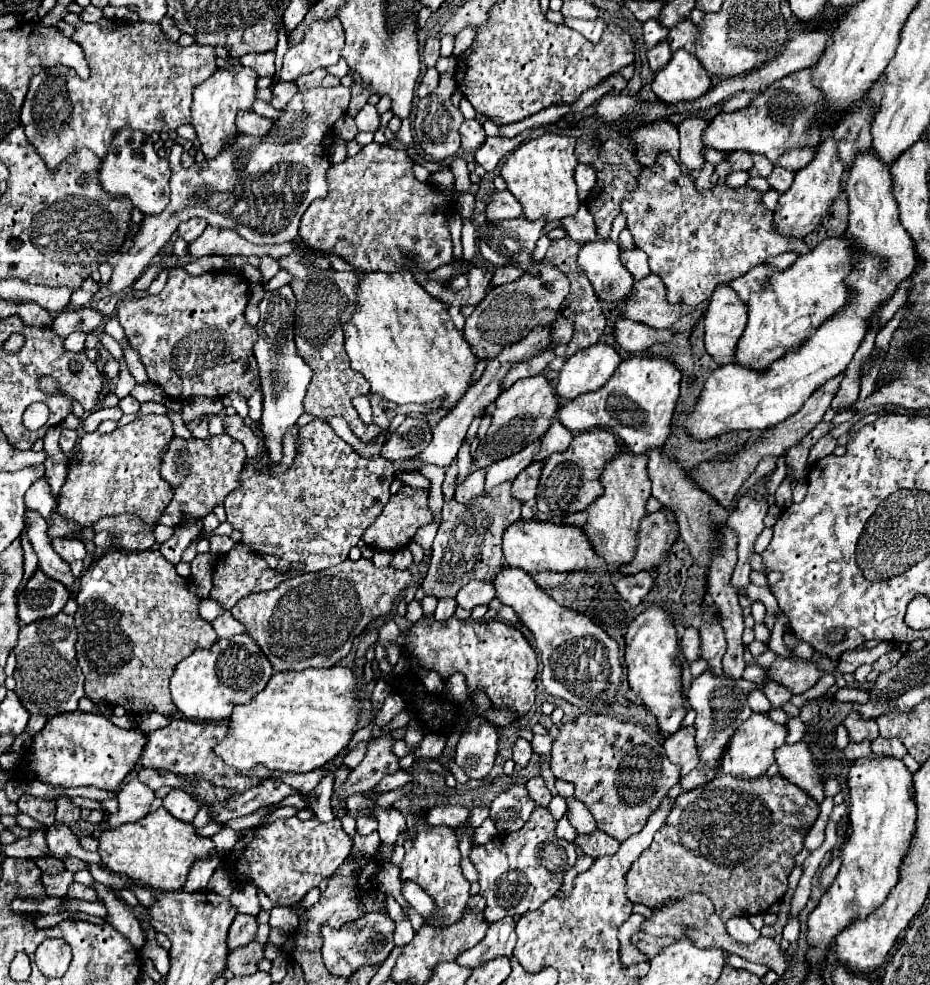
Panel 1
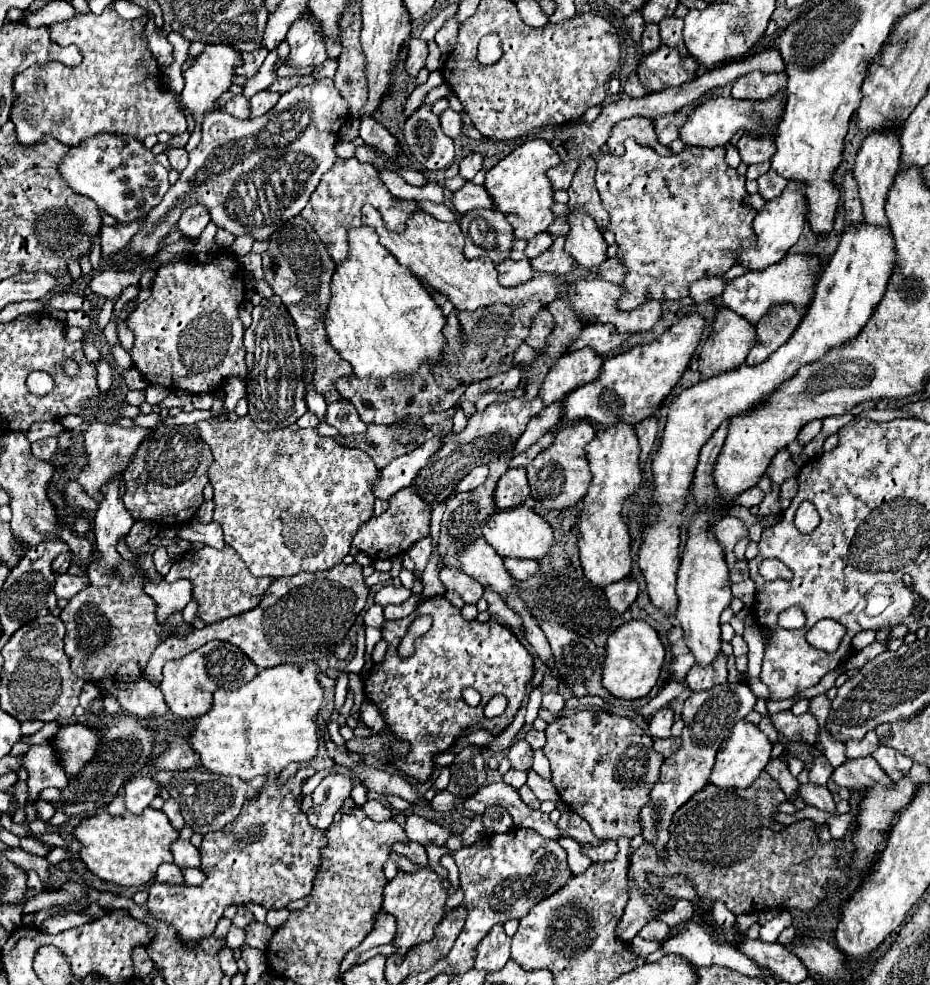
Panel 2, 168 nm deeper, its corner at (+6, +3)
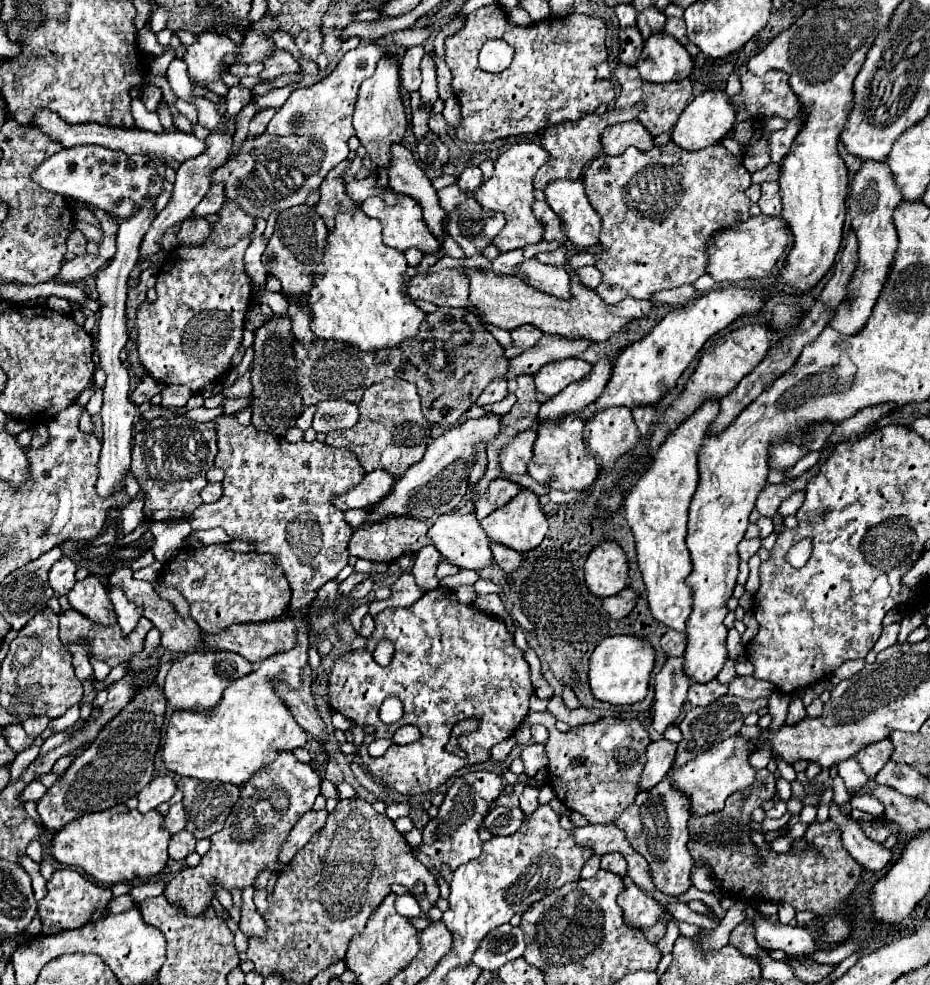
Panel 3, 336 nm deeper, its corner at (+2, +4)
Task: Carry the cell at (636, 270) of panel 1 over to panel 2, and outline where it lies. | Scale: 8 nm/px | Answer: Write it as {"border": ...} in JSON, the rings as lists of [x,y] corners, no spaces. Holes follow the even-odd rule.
{"border":[[[618,257],[606,259],[600,267],[600,277],[610,283],[622,283],[626,277],[626,267],[622,265],[622,259],[618,259]]]}

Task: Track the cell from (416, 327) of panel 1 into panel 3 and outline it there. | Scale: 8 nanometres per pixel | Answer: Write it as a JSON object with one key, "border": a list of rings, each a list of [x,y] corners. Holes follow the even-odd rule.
{"border":[[[360,208],[336,214],[336,224],[328,230],[322,260],[312,272],[314,286],[308,290],[308,306],[312,310],[310,328],[318,338],[334,338],[354,344],[360,350],[380,350],[384,346],[398,346],[404,338],[416,334],[420,322],[424,320],[424,312],[414,306],[412,298],[406,296],[408,262],[400,250],[384,246],[380,232],[380,222],[368,218]]]}

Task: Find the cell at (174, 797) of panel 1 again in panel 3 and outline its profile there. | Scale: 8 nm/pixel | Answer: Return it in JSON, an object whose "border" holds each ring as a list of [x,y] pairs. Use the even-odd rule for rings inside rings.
{"border":[[[172,804],[170,806],[168,814],[164,816],[164,826],[170,834],[176,834],[176,832],[186,828],[186,812],[184,812],[182,804]]]}

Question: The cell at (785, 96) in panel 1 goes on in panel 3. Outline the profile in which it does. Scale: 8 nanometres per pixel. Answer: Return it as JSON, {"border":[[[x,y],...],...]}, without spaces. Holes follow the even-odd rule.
{"border":[[[708,90],[700,96],[696,96],[684,108],[684,112],[680,114],[678,122],[674,124],[674,128],[670,132],[670,138],[682,150],[688,150],[688,152],[690,150],[700,150],[700,148],[716,144],[720,138],[724,138],[724,134],[728,134],[730,128],[734,126],[734,120],[736,120],[736,112],[732,110],[732,104],[726,98],[726,94],[720,92],[720,90]]]}

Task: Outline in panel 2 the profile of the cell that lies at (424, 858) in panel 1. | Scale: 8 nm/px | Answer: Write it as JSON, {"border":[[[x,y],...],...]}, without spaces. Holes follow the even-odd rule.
{"border":[[[416,865],[414,873],[398,871],[398,875],[386,885],[382,909],[396,917],[398,939],[394,939],[394,943],[402,953],[418,943],[432,939],[434,927],[446,915],[446,901],[448,901],[448,889],[444,887],[444,879],[430,865],[424,865],[424,867]]]}

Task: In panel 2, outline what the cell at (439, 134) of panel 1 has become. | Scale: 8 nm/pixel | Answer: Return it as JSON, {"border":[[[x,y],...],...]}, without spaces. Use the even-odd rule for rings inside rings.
{"border":[[[424,103],[404,125],[404,139],[412,157],[428,171],[446,169],[454,159],[454,141],[444,135],[440,117],[432,113],[432,105]]]}

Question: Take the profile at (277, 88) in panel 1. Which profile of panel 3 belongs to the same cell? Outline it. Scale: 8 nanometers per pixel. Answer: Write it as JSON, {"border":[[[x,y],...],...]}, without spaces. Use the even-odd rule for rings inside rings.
{"border":[[[264,108],[256,114],[256,118],[250,122],[250,132],[248,132],[248,138],[256,138],[260,134],[264,134],[268,122],[272,120],[272,116],[276,114],[276,108]]]}

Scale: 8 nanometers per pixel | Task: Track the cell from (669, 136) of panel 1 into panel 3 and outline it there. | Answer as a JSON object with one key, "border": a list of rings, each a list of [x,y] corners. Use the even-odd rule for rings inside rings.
{"border":[[[636,120],[604,128],[600,134],[600,142],[602,142],[602,152],[608,156],[620,156],[628,146],[634,146],[642,152],[654,146],[652,136]]]}

